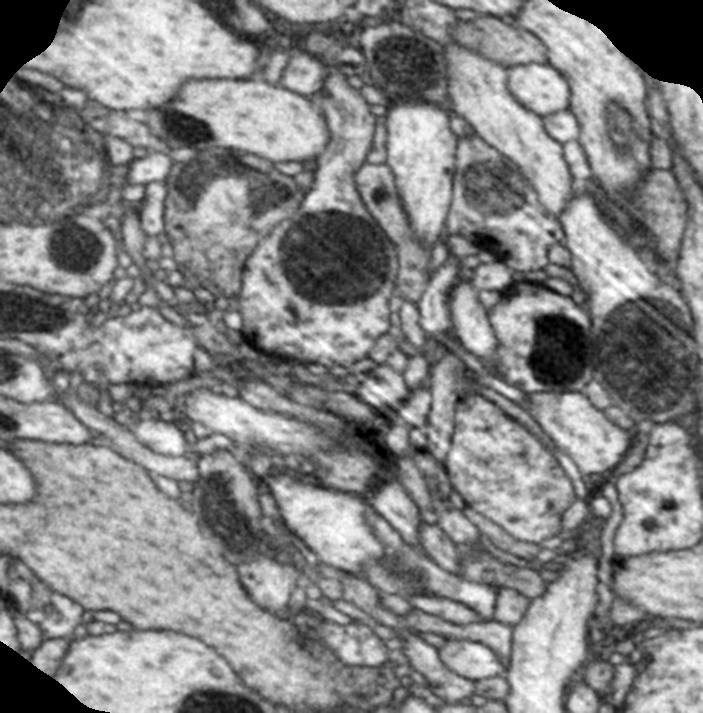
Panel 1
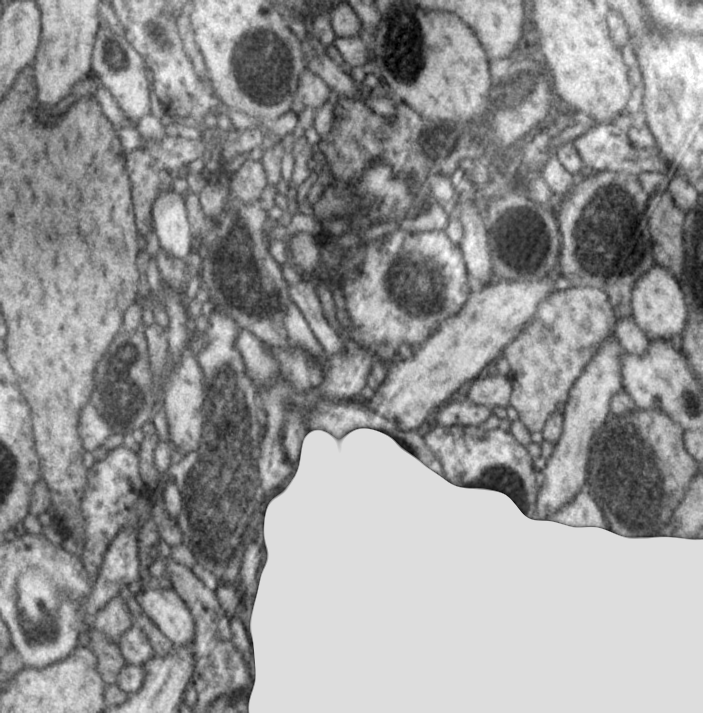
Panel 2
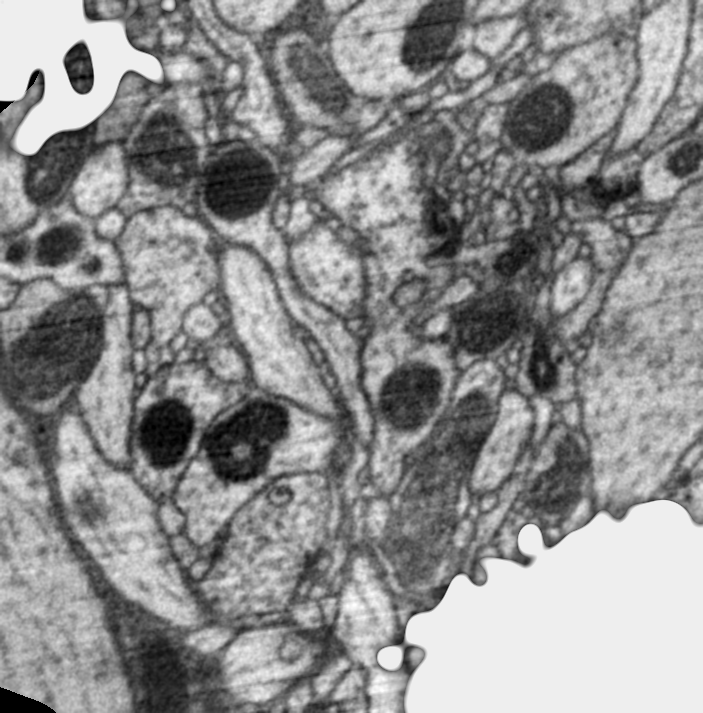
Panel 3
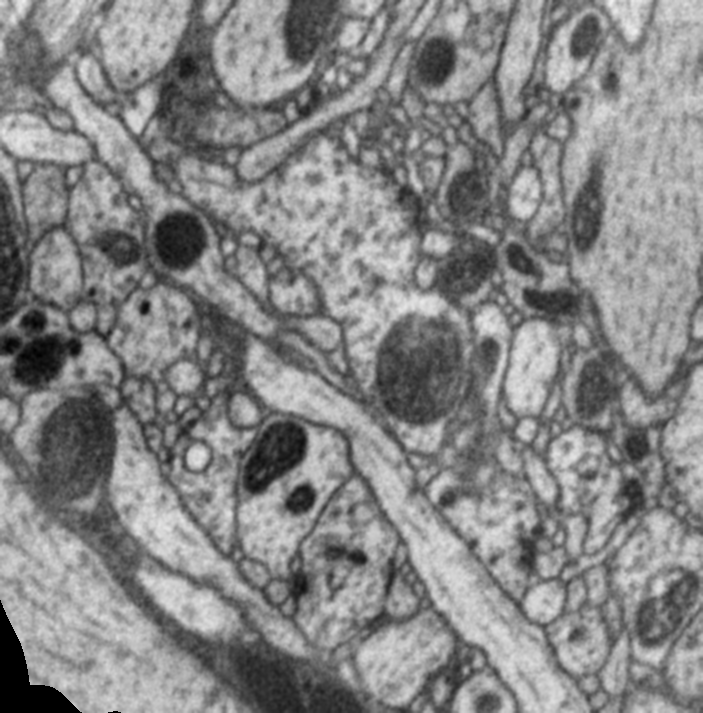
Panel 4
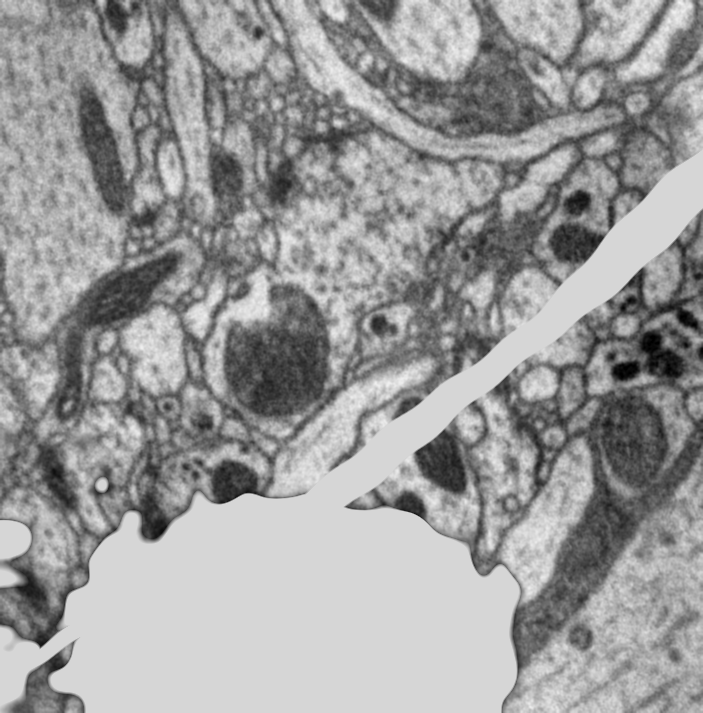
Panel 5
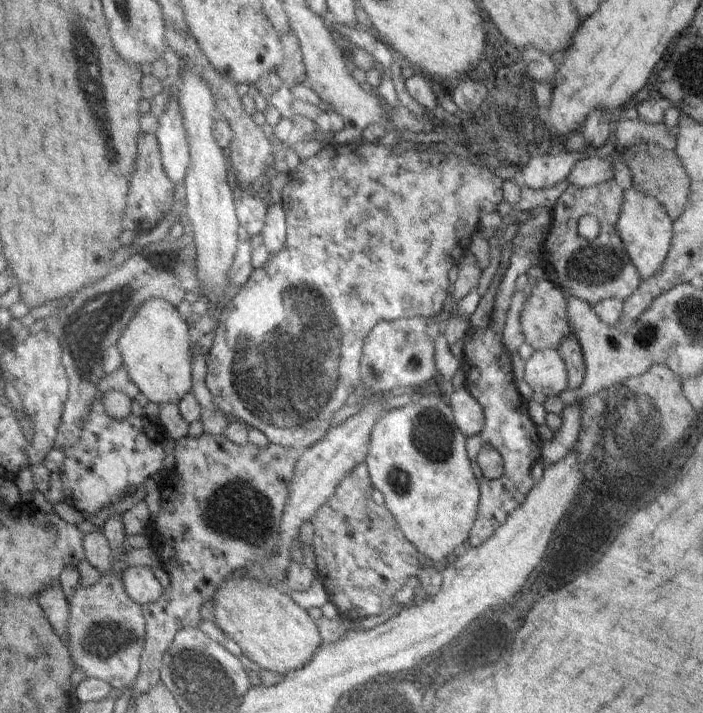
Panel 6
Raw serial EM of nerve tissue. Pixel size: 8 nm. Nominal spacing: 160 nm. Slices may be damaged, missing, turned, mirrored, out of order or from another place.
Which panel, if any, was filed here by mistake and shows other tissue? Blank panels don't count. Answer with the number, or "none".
none

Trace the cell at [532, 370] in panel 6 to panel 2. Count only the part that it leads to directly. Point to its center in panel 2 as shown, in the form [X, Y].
[494, 392]

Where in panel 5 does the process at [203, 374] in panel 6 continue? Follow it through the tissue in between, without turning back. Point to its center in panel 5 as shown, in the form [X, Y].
[201, 415]

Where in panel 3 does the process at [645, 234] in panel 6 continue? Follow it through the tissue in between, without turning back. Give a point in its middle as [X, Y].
[102, 181]

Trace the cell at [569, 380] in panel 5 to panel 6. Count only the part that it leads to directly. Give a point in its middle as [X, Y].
[569, 350]

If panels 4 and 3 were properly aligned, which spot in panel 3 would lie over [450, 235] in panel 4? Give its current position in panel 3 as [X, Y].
[489, 281]

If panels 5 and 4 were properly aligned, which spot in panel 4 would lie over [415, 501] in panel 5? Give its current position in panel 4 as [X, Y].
[297, 487]

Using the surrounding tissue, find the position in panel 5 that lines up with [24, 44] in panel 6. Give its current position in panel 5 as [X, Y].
[20, 38]

